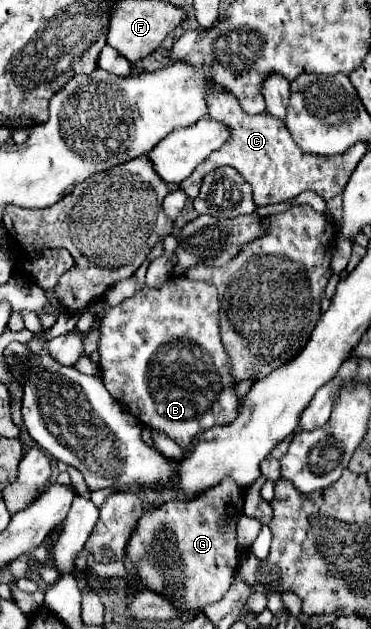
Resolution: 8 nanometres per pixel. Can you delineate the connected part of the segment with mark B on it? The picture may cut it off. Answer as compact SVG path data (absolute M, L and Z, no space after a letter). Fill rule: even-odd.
M174 277L162 289L144 285L136 295L124 299L120 305L110 307L100 319L100 365L102 381L108 393L124 405L144 425L166 433L182 449L192 445L198 433L216 425L230 425L242 407L242 397L236 395L230 357L220 341L220 305L214 285Z

